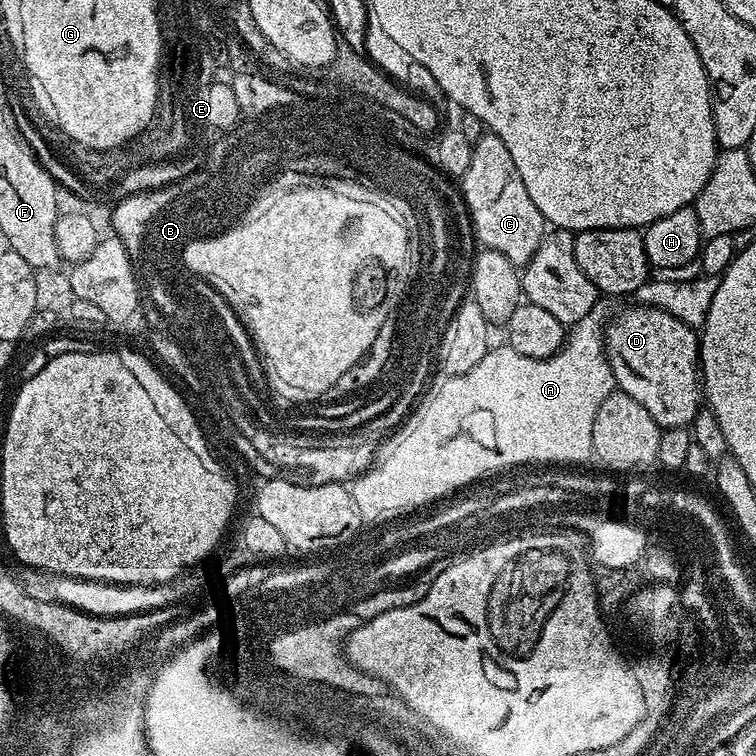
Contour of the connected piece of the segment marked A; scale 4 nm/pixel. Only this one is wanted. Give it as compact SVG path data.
M600 306L593 308L590 314L586 314L586 318L582 318L576 324L571 325L567 329L564 345L550 358L545 360L526 358L526 354L518 354L510 347L501 346L501 348L496 348L496 346L492 346L489 347L487 354L482 358L482 362L478 362L478 366L474 366L474 370L466 370L466 374L458 374L457 376L441 375L440 380L434 381L429 386L428 393L420 400L420 405L417 408L415 405L409 411L404 423L384 441L382 447L377 451L371 468L367 468L355 480L351 481L352 497L360 500L360 512L364 512L369 518L381 516L382 514L399 513L400 511L412 514L416 512L415 508L420 508L423 504L433 503L432 505L435 505L437 502L451 497L453 495L451 492L455 488L465 487L464 489L467 489L493 474L500 474L505 470L515 469L517 466L580 466L584 459L589 459L592 456L594 414L598 414L598 406L602 406L602 402L616 388L616 379L610 370L610 362L604 352L602 343L606 327L606 315L604 316L602 308Z

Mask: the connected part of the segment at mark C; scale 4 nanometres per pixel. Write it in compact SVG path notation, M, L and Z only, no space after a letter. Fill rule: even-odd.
M485 131L482 138L472 145L470 170L462 178L462 195L472 219L475 239L489 251L502 254L517 268L528 264L542 242L546 231L544 215L534 206L530 194L526 194L526 182L506 150L506 142L492 132Z

